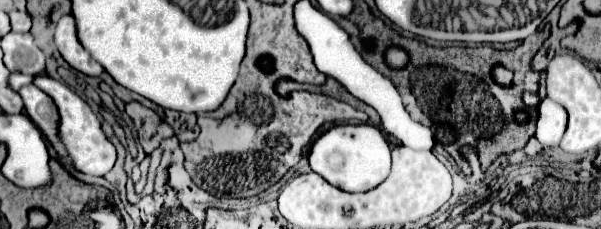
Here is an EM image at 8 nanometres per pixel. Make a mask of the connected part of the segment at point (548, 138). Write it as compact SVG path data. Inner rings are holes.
M544 97L538 105L538 123L536 123L536 139L542 143L542 145L548 145L548 147L556 147L566 131L566 123L568 123L568 113L566 109Z

